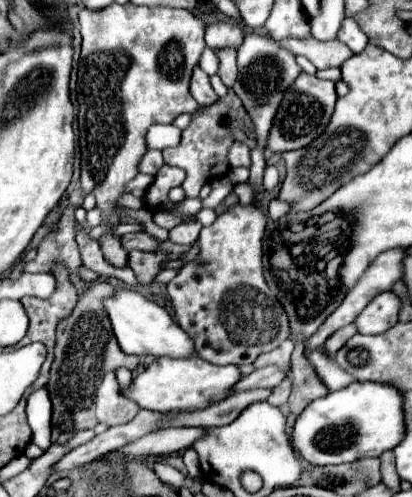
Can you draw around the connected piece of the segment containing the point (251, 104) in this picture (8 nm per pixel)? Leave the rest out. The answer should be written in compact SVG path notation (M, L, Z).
M252 31L244 37L242 45L238 47L238 79L232 87L232 91L240 97L246 113L250 115L250 119L254 123L256 147L250 153L252 155L252 165L250 165L248 183L254 185L260 193L264 191L264 187L262 187L262 173L264 173L264 167L266 167L264 149L266 149L266 143L268 143L272 121L274 121L274 115L276 115L276 111L278 111L278 107L284 99L286 89L296 81L296 77L300 73L302 73L302 69L298 67L294 53L284 49L272 37L260 37L256 31Z

